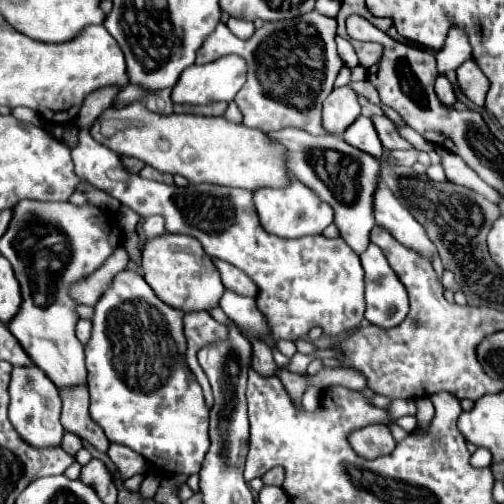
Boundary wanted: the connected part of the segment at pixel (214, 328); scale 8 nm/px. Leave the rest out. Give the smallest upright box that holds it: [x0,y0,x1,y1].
[184,312,227,407]

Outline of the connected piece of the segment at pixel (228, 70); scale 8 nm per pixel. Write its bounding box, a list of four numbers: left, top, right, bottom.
[172,54,246,104]

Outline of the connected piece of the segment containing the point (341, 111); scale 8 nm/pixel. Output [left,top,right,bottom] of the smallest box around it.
[324,86,360,134]

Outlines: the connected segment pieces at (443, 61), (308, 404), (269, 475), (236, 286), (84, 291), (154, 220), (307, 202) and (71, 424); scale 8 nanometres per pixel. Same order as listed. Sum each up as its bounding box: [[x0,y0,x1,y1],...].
[[436,26,472,74],[302,386,320,411],[262,466,285,487],[214,260,256,296],[68,244,130,306],[144,216,166,238],[254,178,334,238],[60,386,110,452]]

